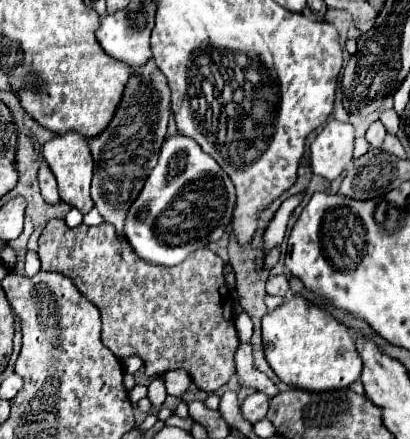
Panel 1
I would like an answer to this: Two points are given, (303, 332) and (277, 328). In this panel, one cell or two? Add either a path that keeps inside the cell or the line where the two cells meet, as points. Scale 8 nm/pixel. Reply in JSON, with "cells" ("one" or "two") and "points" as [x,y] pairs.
{"cells":"one","points":[[290,329]]}

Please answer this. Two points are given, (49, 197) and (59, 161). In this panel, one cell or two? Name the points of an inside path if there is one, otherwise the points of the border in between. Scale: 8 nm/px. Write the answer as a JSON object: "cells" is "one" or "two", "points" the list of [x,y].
{"cells":"two","points":[[44,162],[46,162],[49,165],[49,168],[52,170],[52,173],[54,173],[54,177],[56,177],[61,202]]}

